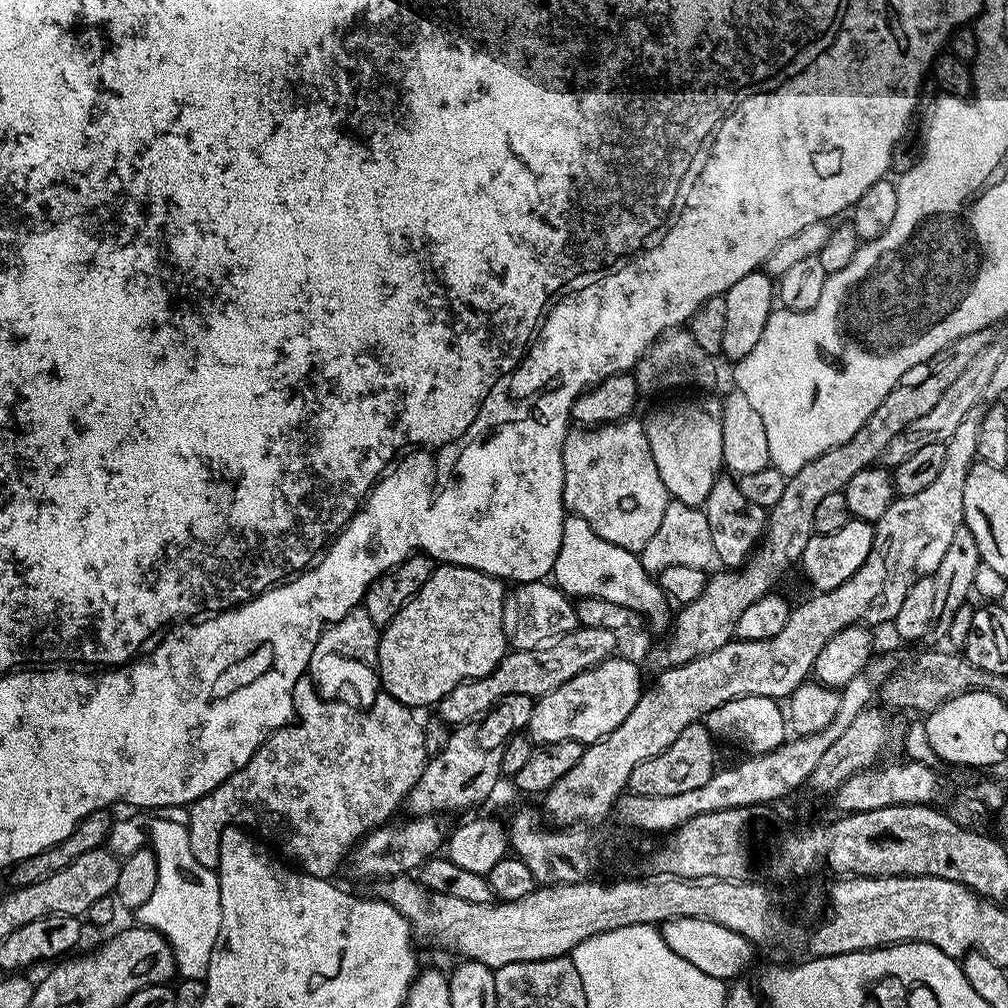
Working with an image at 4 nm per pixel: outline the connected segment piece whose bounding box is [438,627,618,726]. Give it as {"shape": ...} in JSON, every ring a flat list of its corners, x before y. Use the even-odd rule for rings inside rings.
{"shape":[[577,627,572,632,536,649,509,651,502,658,502,662,498,662,494,670,490,670,490,674,454,686,454,690,450,690,450,694,446,694,446,698,440,700,438,715,449,726,473,724,508,696,514,694,533,698,544,696,550,690,562,686,562,682,570,682,570,678,582,674,582,670,590,670,602,661,617,655,616,640,618,640,617,633,610,630]]}

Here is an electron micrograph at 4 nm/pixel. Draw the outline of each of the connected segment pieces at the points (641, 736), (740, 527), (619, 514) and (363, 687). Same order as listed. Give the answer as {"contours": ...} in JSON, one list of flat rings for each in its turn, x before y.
{"contours":[[[983,403,976,404,974,410,966,413,962,423,954,429,948,439,946,450,946,463,938,473,938,479,926,486,922,494,902,496,893,500,890,510,882,514,882,518,874,521,874,542,866,562,858,566,858,570,842,586,838,586,829,592,816,592,809,600,804,600,793,607,790,614,790,622,774,638,765,640,737,640,732,639,726,646,714,650,714,654,706,654,702,658,694,658,677,668,667,668,659,673,656,681,645,687,638,706,626,714,626,722,618,726,606,738,585,747,582,758,559,782,554,782,550,790,543,797,543,811,548,811,547,819,556,826,593,826,599,820,604,820,613,815,618,798,624,795,630,774,638,762,646,762,646,758,654,758,654,754,662,754,682,730,691,724,699,724,703,721,714,706,722,706,722,702,730,702,734,698,743,696,765,696,771,700,780,702,791,697,794,690,798,690,800,684,805,683,813,675,818,654,822,654,822,646,834,638,842,630,846,630,855,624,865,626,877,626,895,621,898,609,902,606,910,586,918,582,923,576,932,576,938,570,938,562,946,554,950,542,958,534,958,530,964,527,964,507,962,506,962,493,966,490,966,474,970,474,973,464,978,457,978,434,982,430,982,418,986,408]],[[721,474,712,485,702,510,706,514,706,522,710,522,710,538,714,538,717,561,728,570,743,568,763,541,764,530,768,526,769,509,750,502,731,475]],[[636,418,619,420,616,424,601,424,598,428,576,426,569,431,562,450,565,509,571,515,590,522,590,530,594,530,598,538,606,538,606,542,614,542,614,546,622,546,622,550,637,554,644,549,646,542,650,542,650,538,654,538,670,499,659,477,644,427]],[[363,606,352,608,346,618,338,618,338,622,328,625,323,634,318,638,314,646,314,654,310,654,307,675,313,684,316,685,316,691,326,700,339,700,342,704,349,704,351,708,365,709,369,708,375,702,378,693,381,691,380,670,377,668,378,646,380,645,381,629,366,614]]]}

